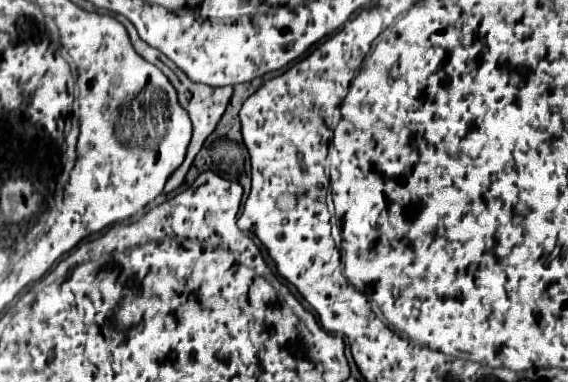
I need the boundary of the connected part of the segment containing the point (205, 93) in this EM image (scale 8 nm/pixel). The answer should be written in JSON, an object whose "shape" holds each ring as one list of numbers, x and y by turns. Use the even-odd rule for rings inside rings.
{"shape":[[128,22,126,24,126,30,128,30,128,34,130,34,130,40,132,40,132,44,136,46,136,52,144,58,144,60,148,60,148,62,152,62,154,66,158,66,166,76,168,76,168,80,172,82,172,86,176,88,176,92,178,92,178,100,180,100,180,106,188,112,188,116,190,116,190,120,192,120,192,128,194,128,194,132,192,132,192,140,190,140,190,144,188,144,188,152,186,152,186,158,184,158,184,162,182,162,182,166,178,166,178,170,174,170,174,174,168,178,168,182,166,182,166,186,164,186,164,194,170,194,172,190,176,190,182,182,184,182,184,178,186,178,186,172,188,172,188,168,190,168,190,164,194,162,194,156,198,154,198,150,202,148,202,144,204,144,204,140,212,134,212,130,216,128,216,124,218,124,218,120,222,118,222,114,224,114,224,110,226,110,226,106,228,106,228,100,230,100,230,96,232,96,232,86,222,86,222,88,214,88,214,86,206,86,206,84,194,84,192,80,186,80,184,76,180,76,182,72,160,52,160,50,156,50,156,48,152,48,152,46,148,46,146,42,142,42,140,40,140,36,138,36,138,32,136,32,136,28,134,28,134,24,132,22]]}

